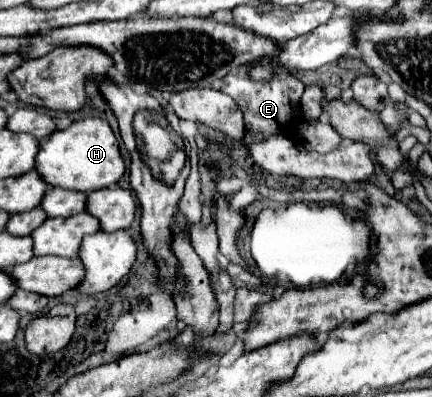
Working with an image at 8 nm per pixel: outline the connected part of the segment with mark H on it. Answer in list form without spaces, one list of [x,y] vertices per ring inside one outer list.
[[[86,117],[72,123],[64,131],[54,131],[50,139],[40,145],[36,169],[42,179],[52,187],[88,193],[116,185],[122,179],[126,165],[120,153],[120,143],[112,133],[108,121],[100,117]]]

